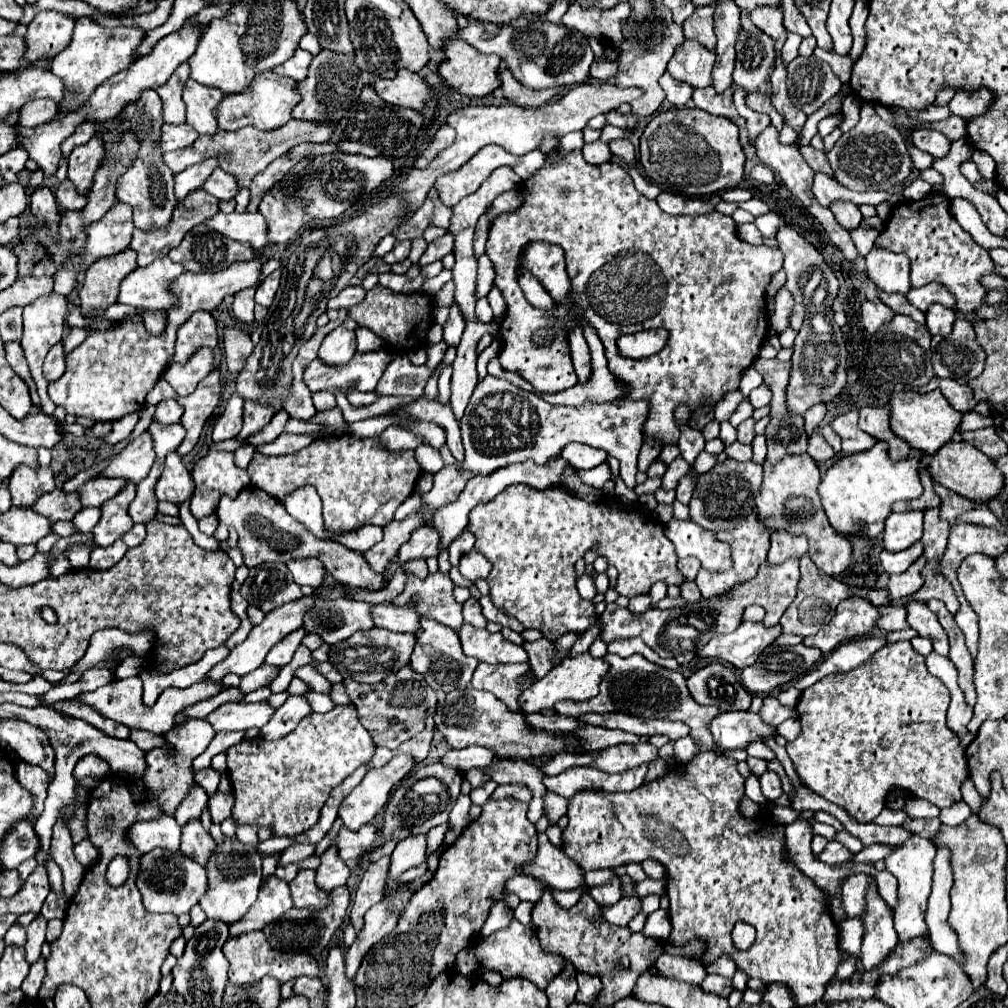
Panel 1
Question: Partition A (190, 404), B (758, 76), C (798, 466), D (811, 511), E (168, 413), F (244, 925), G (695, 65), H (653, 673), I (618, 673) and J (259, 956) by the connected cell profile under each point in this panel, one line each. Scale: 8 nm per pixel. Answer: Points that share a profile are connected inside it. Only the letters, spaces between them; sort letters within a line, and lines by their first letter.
A
B
C D
E
F
G
H I
J

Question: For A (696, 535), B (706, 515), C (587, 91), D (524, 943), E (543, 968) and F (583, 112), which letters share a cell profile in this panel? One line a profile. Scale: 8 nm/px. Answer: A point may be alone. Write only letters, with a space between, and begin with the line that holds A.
A
B
C F
D E

